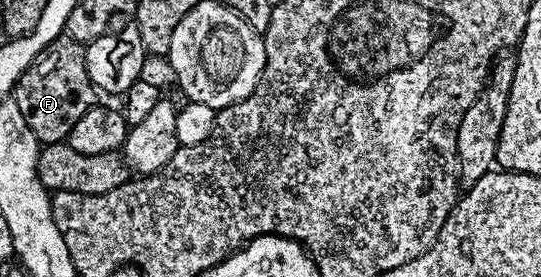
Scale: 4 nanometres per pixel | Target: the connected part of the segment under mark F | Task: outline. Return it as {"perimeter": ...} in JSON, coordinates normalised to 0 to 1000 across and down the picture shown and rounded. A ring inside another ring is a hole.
{"perimeter":[[[122,123],[113,126],[68,195],[59,235],[30,296],[30,379],[33,397],[41,397],[41,426],[48,426],[76,523],[124,509],[129,469],[137,469],[137,440],[144,440],[159,397],[176,390],[181,372],[181,329],[161,264],[155,195],[157,162],[131,144]]]}

